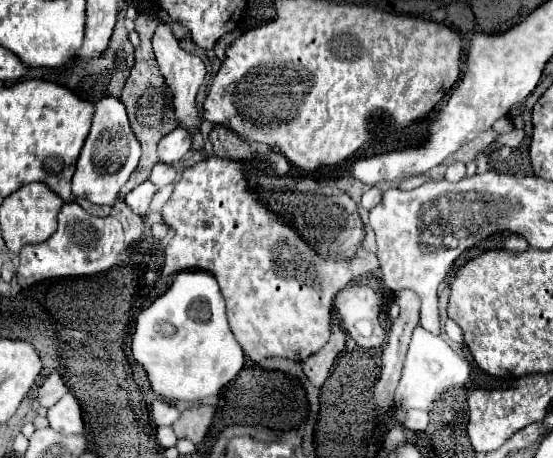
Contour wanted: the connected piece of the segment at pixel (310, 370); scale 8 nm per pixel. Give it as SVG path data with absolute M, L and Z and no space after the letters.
M333 319L331 321L331 339L329 343L313 357L307 357L303 361L303 369L305 369L305 375L309 377L309 381L315 385L315 387L321 387L333 367L333 361L347 349L347 333L345 329L341 327L339 319Z

